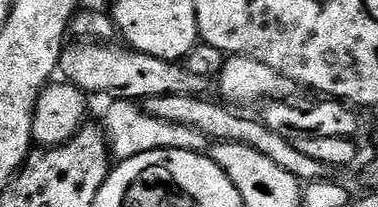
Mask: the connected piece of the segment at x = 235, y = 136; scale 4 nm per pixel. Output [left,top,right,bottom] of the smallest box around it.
[142,95,332,183]

